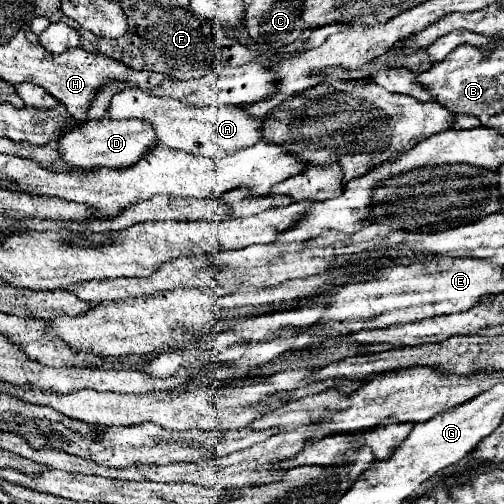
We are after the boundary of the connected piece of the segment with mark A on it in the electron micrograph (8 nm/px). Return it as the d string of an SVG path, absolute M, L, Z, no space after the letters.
M124 88L122 92L112 96L108 116L118 118L118 120L144 120L154 126L154 132L158 140L164 140L164 146L184 150L196 156L206 156L206 158L218 158L218 156L228 156L238 152L240 148L252 146L258 140L262 140L262 128L268 120L268 116L248 116L242 110L244 104L222 104L222 106L188 106L182 104L180 100L174 98L160 98L160 96L150 96L138 88Z

